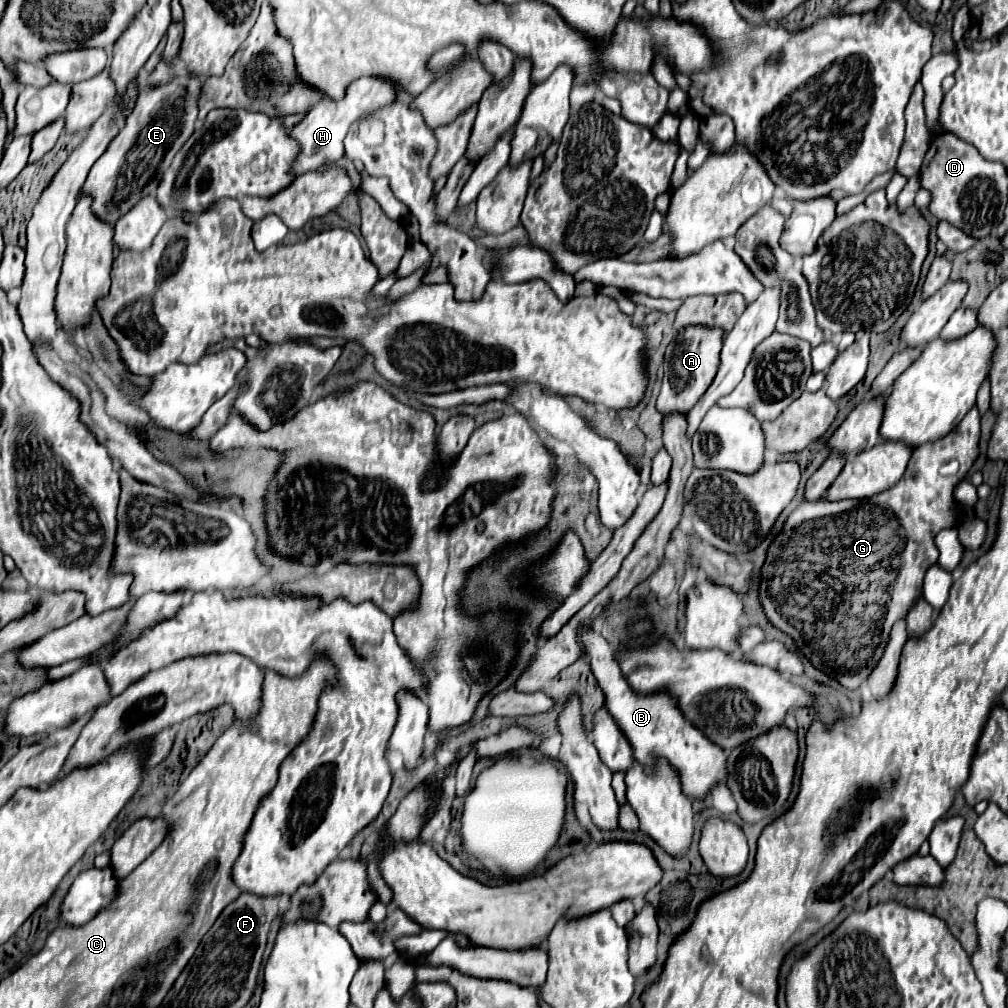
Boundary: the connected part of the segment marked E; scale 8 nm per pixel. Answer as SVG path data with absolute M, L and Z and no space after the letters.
M145 77L139 79L139 97L125 119L123 129L111 141L109 149L95 161L79 193L93 199L93 215L109 225L115 225L117 219L143 197L155 193L175 153L191 137L199 113L197 101L201 93L201 81L197 77L173 77L169 83L155 89L145 89Z

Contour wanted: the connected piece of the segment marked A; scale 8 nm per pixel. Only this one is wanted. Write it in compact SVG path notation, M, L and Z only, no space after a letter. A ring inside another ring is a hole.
M687 327L685 331L679 331L675 335L675 341L665 351L665 361L663 361L665 377L663 377L661 395L657 399L657 411L663 417L673 415L673 413L687 417L687 413L693 409L693 405L703 397L703 393L713 383L713 377L717 375L721 343L723 343L721 329Z

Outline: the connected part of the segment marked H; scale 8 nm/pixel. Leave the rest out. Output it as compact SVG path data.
M359 77L347 85L343 101L321 101L319 105L315 105L305 115L305 119L291 129L291 137L301 143L301 157L297 157L297 165L293 165L295 175L315 171L329 161L341 159L345 153L343 139L353 121L357 121L365 113L373 113L373 109L379 109L381 105L393 103L397 89L399 85L389 77Z

